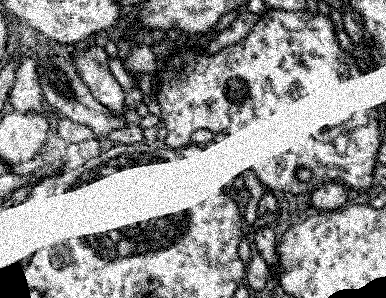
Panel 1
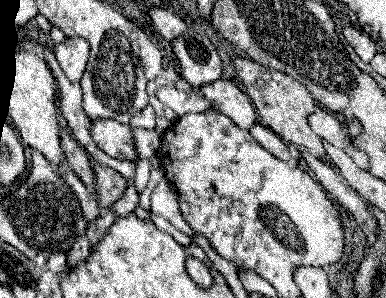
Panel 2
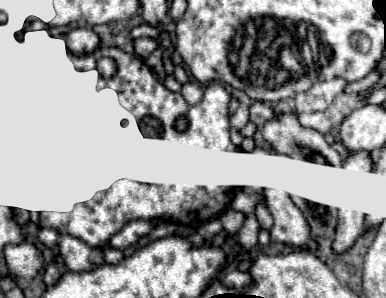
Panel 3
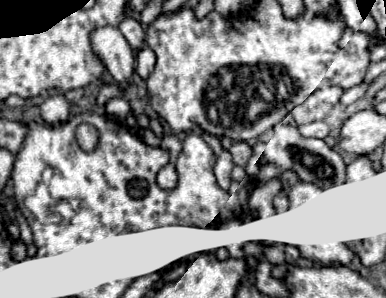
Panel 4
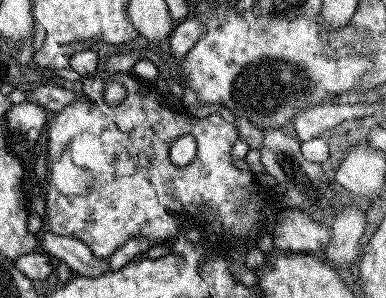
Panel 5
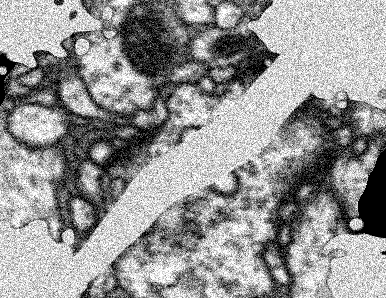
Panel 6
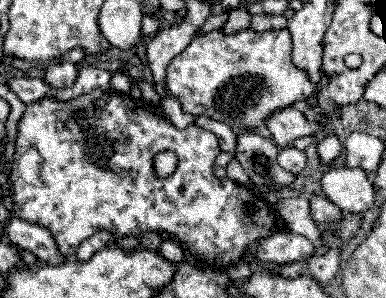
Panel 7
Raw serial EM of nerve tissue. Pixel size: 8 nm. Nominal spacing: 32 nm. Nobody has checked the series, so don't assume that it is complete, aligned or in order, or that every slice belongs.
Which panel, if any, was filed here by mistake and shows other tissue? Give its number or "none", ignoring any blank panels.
2

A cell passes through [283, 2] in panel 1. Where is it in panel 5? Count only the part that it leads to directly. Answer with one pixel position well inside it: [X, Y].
[69, 249]

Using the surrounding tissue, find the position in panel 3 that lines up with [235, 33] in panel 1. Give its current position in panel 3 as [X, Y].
[135, 229]

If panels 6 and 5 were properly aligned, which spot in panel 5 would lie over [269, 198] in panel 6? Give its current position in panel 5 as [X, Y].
[178, 202]

